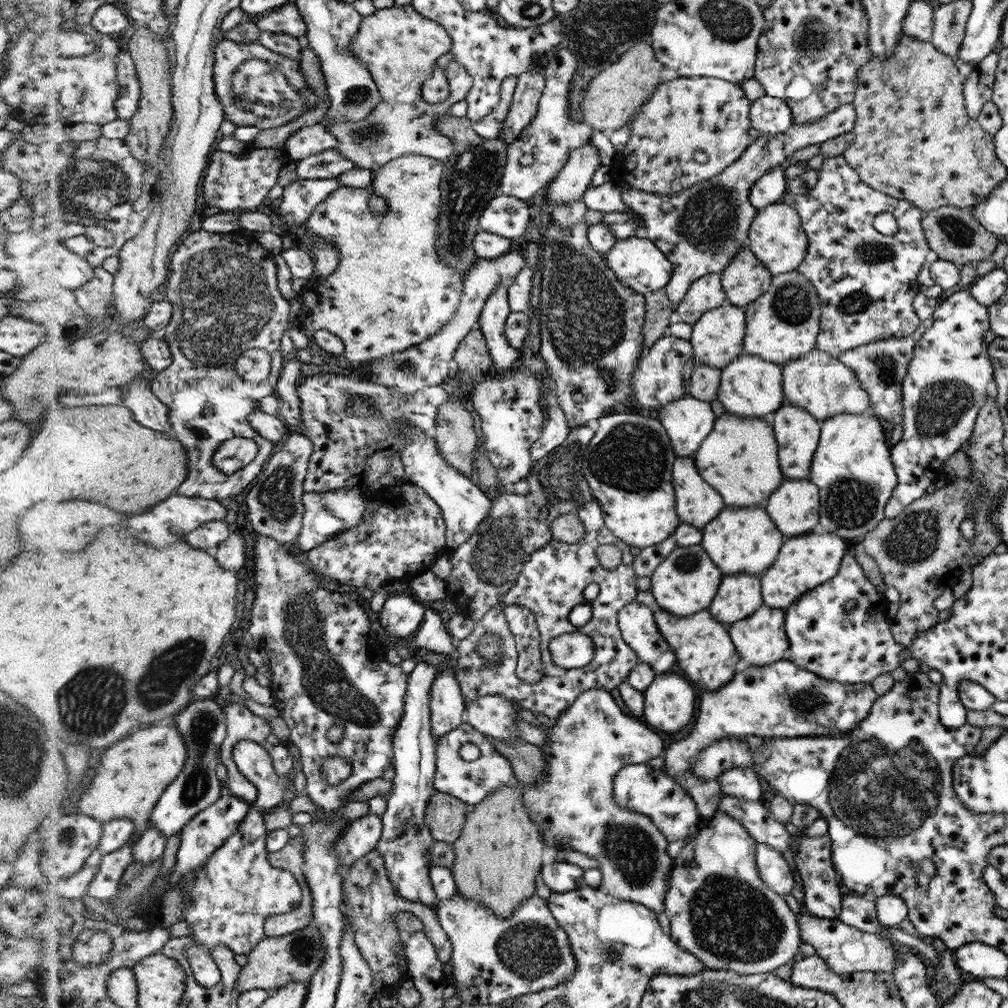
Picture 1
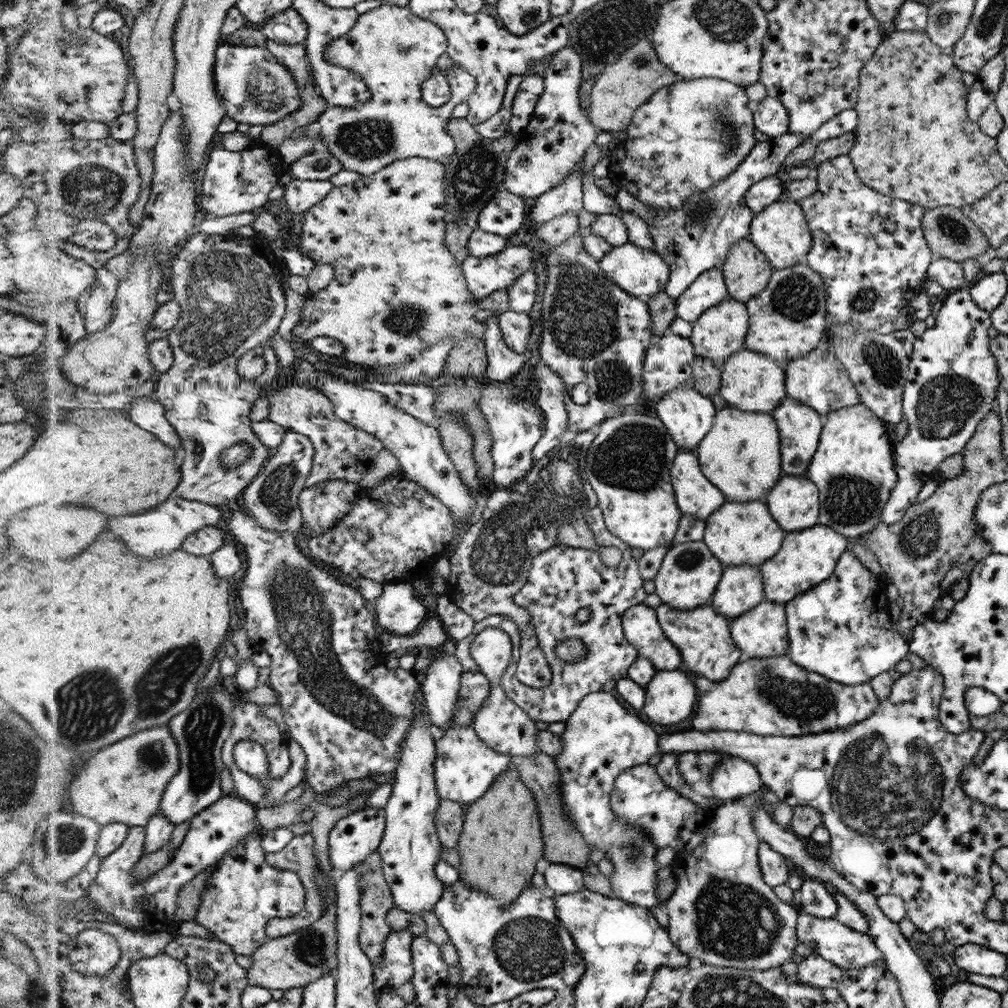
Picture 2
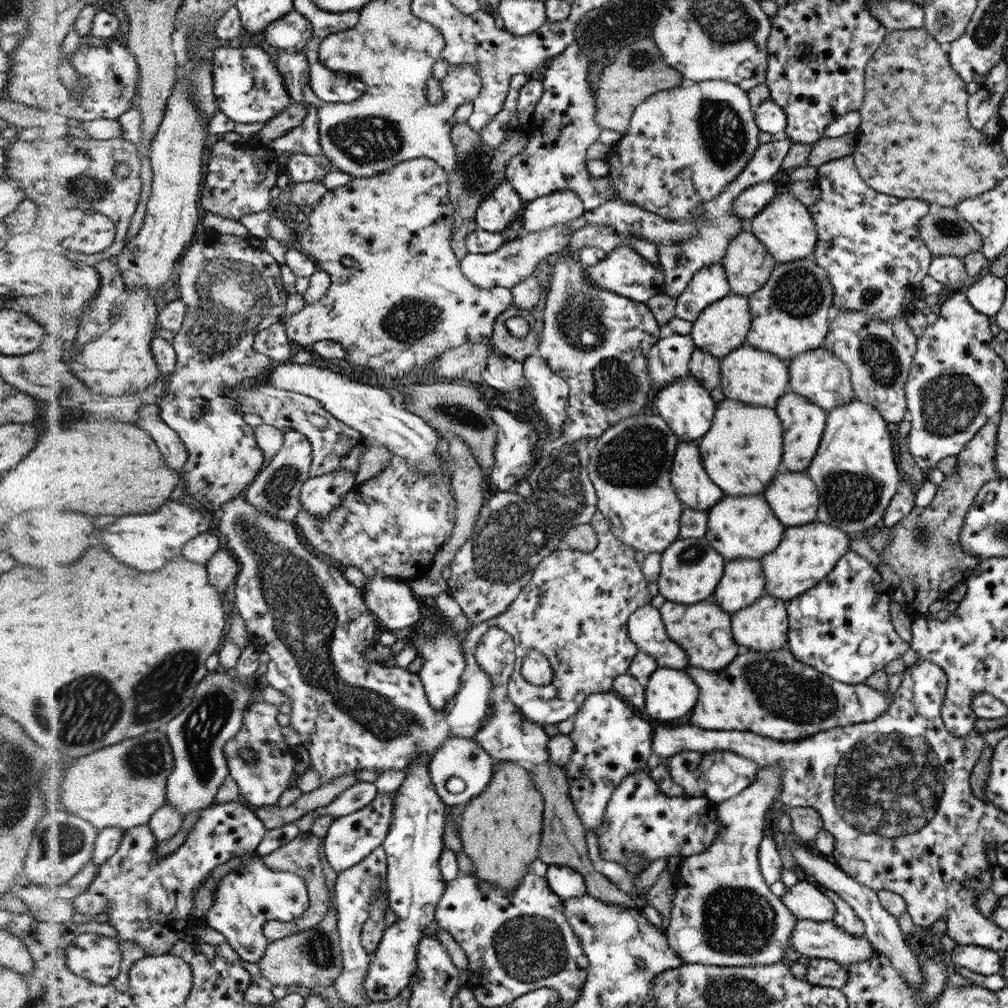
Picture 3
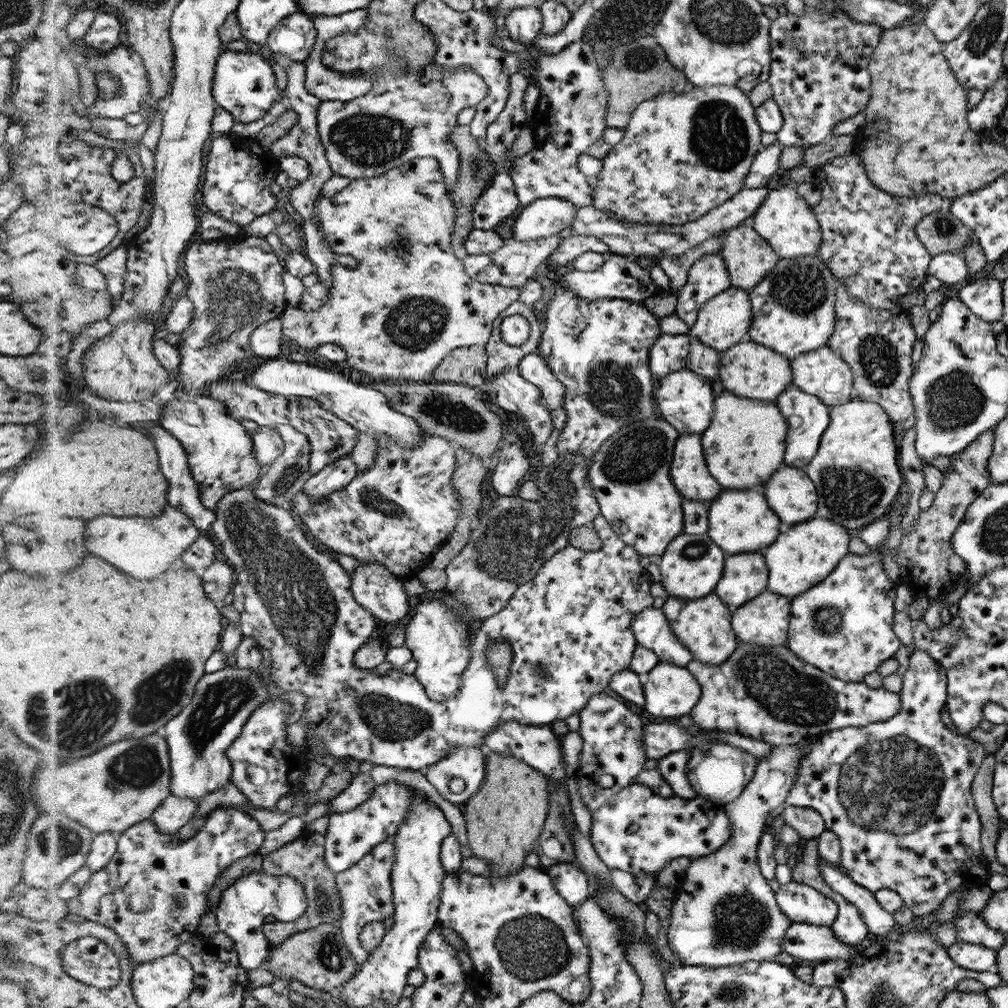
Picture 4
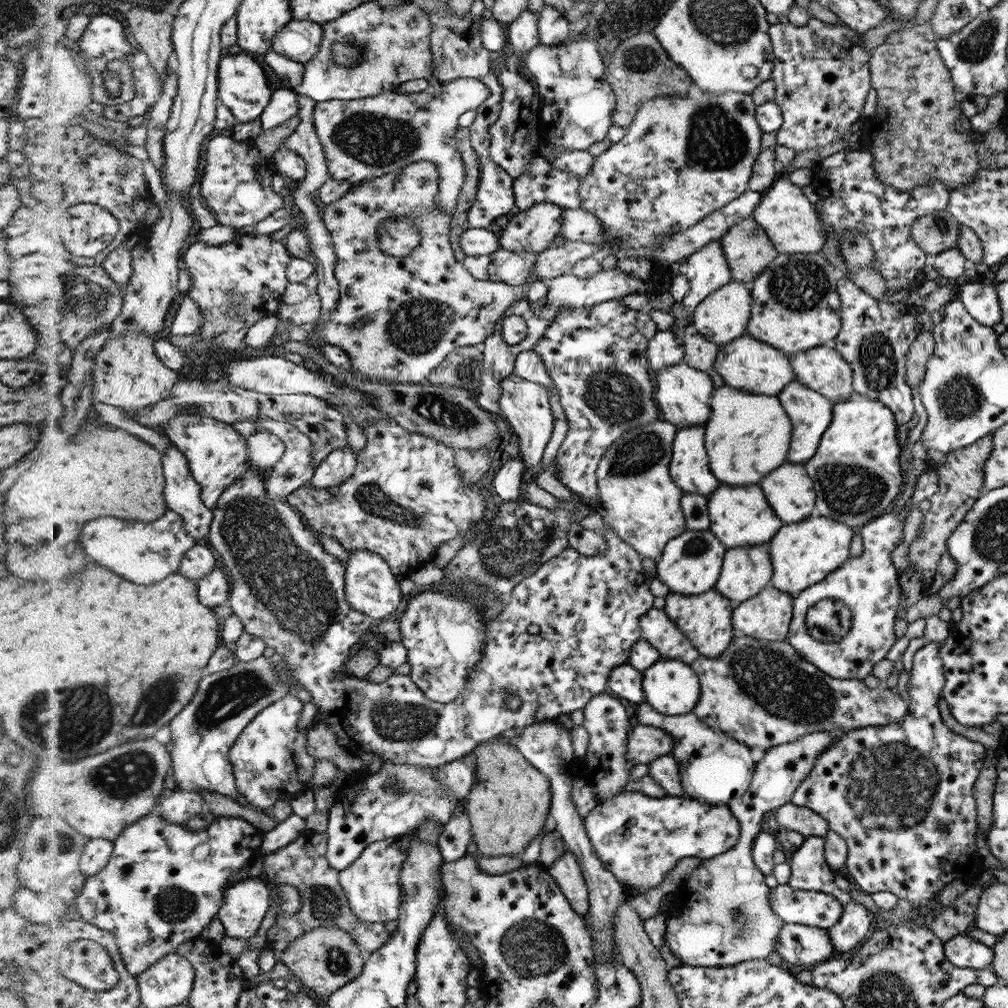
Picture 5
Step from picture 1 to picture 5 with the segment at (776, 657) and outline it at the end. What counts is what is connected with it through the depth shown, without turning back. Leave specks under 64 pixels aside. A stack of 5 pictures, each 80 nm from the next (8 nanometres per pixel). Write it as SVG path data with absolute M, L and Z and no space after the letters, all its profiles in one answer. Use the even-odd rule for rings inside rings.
M768 585L755 597L737 605L732 614L732 624L741 636L786 641L788 622L792 617L790 593Z

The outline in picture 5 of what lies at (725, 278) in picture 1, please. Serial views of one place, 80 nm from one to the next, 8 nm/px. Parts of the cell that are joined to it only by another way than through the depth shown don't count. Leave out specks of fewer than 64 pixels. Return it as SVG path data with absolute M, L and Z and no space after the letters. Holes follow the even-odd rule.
M753 216L737 222L731 229L727 230L727 233L720 238L720 241L722 242L727 262L731 267L732 280L750 285L780 253L776 250L768 234L766 234L765 230L757 223Z

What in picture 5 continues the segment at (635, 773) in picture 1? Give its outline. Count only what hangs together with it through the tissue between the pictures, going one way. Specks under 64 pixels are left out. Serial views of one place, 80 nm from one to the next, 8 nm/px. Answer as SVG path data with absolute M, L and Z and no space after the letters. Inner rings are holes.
M631 790L618 792L613 797L598 802L585 818L585 831L606 871L616 877L618 884L626 886L626 889L629 886L630 891L634 891L633 898L661 885L666 875L676 867L676 863L686 856L711 859L730 850L739 840L740 826L728 804L710 805L670 795L652 798L640 790Z

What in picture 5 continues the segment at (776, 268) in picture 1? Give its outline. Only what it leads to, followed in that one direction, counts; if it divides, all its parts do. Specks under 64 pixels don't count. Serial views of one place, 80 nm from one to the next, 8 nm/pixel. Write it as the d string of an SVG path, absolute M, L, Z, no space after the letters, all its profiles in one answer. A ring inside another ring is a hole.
M782 174L775 178L773 184L764 192L752 216L768 234L776 250L784 254L820 253L826 242L824 226L816 216L812 201L802 194L802 190L796 188L785 174Z

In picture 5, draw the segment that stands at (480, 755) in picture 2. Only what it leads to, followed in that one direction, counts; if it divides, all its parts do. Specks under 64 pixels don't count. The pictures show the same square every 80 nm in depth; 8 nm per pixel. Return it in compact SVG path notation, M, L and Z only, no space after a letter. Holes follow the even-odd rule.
M468 754L447 762L435 770L434 776L439 783L454 793L458 800L464 802L475 781L475 765L465 763Z

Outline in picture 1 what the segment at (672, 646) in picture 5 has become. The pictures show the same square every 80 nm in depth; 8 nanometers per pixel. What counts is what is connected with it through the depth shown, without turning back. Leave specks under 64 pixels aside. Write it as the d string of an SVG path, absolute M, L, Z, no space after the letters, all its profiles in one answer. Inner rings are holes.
M635 600L624 606L618 619L622 637L635 650L639 664L648 664L657 675L670 672L677 656L656 628L654 615L648 605Z

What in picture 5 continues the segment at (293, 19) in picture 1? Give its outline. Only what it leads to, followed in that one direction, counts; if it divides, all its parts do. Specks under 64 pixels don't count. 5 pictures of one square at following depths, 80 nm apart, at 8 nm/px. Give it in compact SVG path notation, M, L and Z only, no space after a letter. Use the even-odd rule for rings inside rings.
M294 19L274 38L274 51L306 64L318 55L325 30L321 24Z

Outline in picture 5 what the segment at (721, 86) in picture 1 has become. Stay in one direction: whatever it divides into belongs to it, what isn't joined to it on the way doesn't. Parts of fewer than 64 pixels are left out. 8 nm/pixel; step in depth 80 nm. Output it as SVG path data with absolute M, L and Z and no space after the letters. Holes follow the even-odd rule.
M732 91L725 92L724 94L704 92L699 98L660 96L645 102L639 109L639 112L636 113L632 124L626 127L626 135L619 142L612 143L607 151L599 156L595 156L591 171L588 171L586 176L581 177L579 197L582 206L580 207L596 216L601 222L603 230L609 233L609 238L619 240L619 244L623 246L623 254L625 256L628 256L628 258L630 256L632 258L646 258L655 262L655 258L651 255L651 252L657 246L662 247L665 244L665 240L671 234L691 228L691 226L696 225L714 213L715 210L728 205L748 190L751 177L754 173L752 166L755 166L756 156L760 154L760 144L762 144L760 138L762 138L763 131L758 123L758 118L754 118L754 108L756 108L754 103L752 102L751 95Z

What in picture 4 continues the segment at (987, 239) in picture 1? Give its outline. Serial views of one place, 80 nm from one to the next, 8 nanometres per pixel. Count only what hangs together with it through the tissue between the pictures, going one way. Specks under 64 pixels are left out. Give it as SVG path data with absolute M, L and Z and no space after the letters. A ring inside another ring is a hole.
M947 207L927 214L918 225L916 233L932 256L961 252L974 238L974 232Z

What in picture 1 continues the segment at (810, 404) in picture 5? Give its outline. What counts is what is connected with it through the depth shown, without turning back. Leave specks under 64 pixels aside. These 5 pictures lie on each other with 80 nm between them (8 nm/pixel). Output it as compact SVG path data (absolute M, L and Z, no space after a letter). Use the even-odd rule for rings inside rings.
M790 404L769 417L769 421L778 442L778 456L780 456L780 466L784 466L782 468L784 474L788 474L788 479L808 479L818 436L822 436L822 422L804 408L796 408Z

